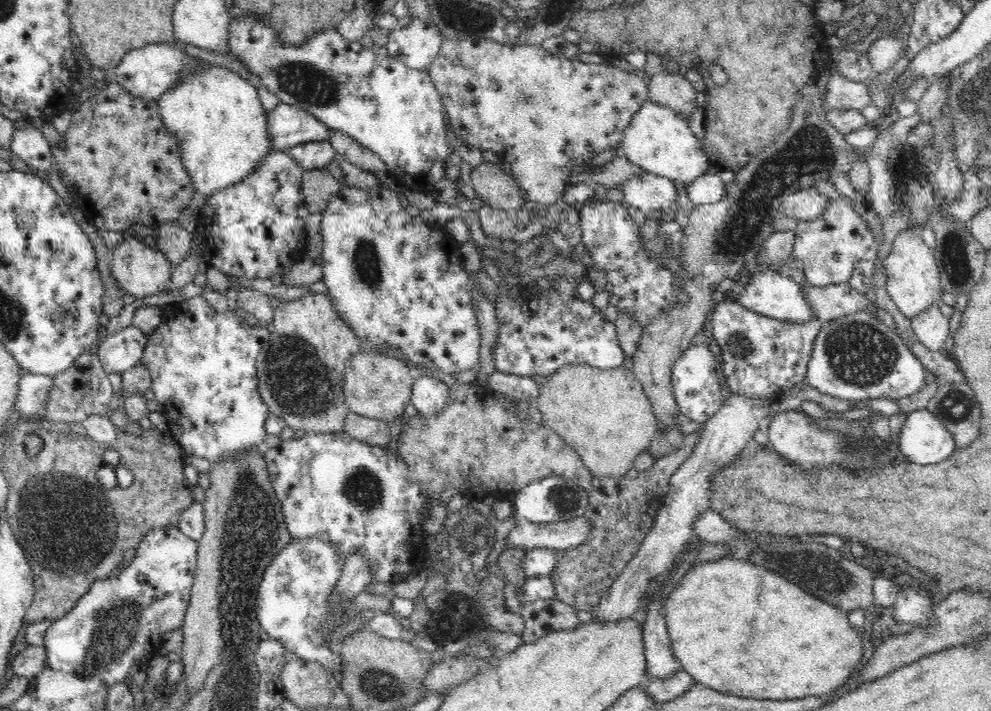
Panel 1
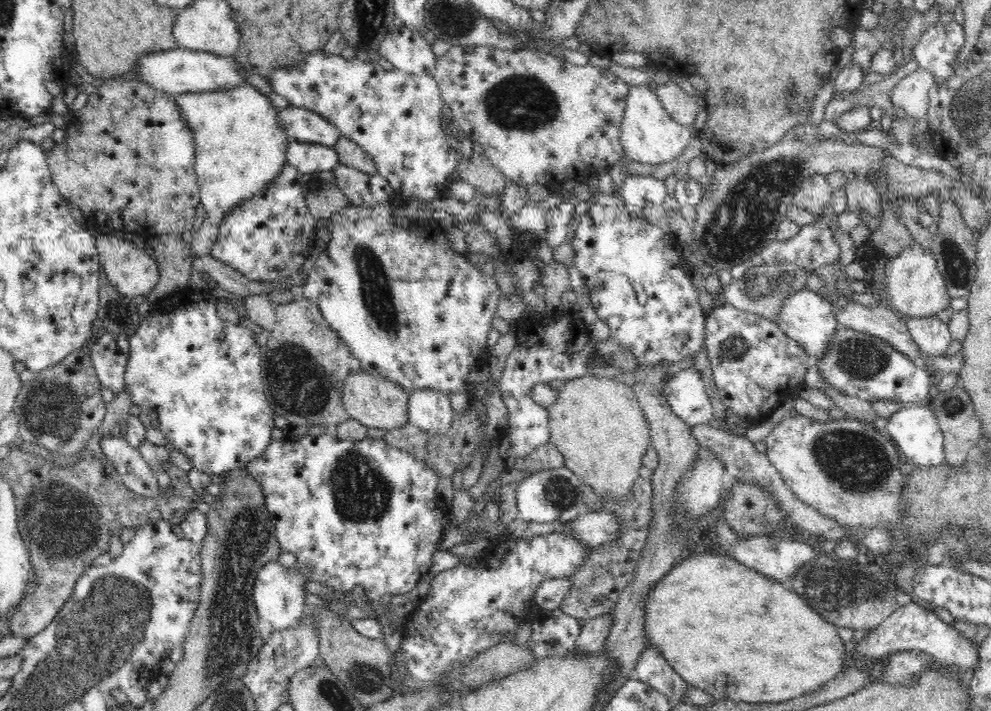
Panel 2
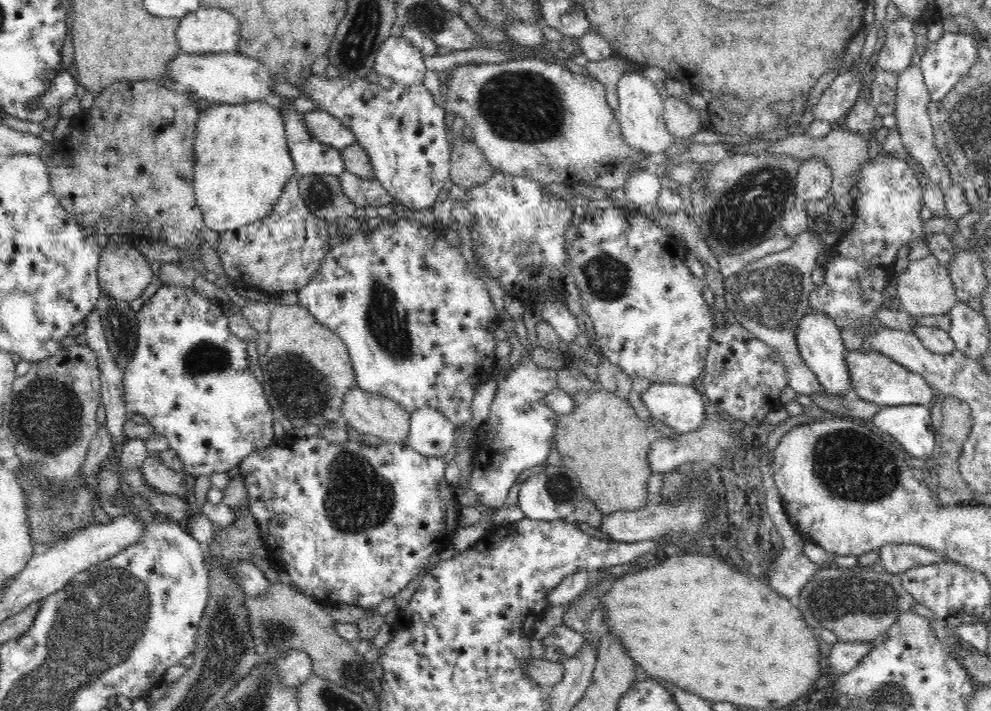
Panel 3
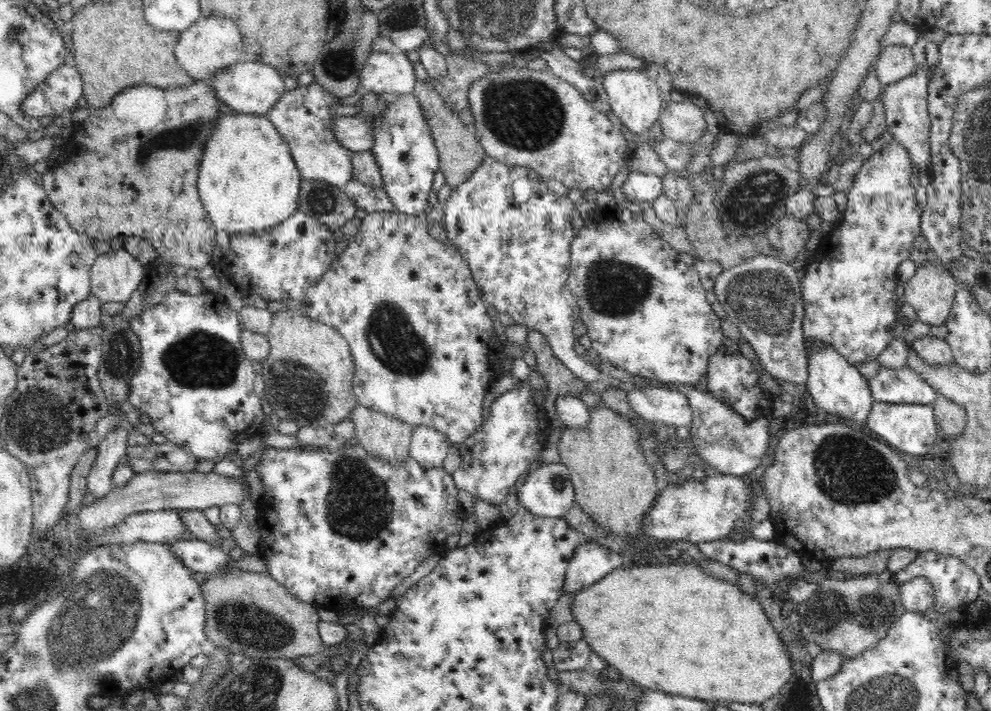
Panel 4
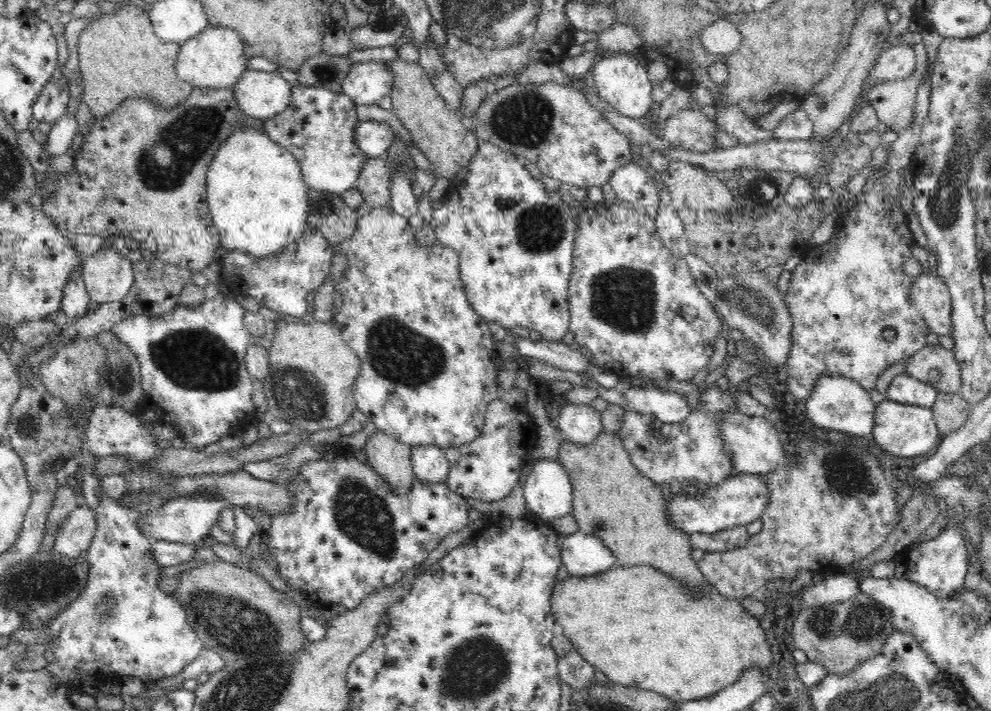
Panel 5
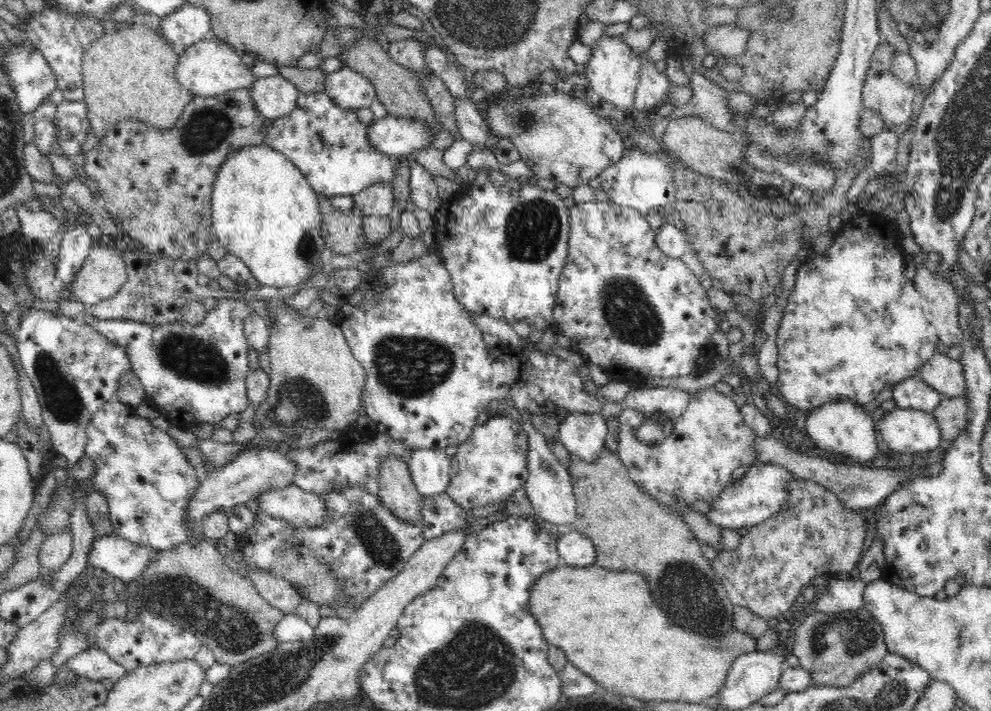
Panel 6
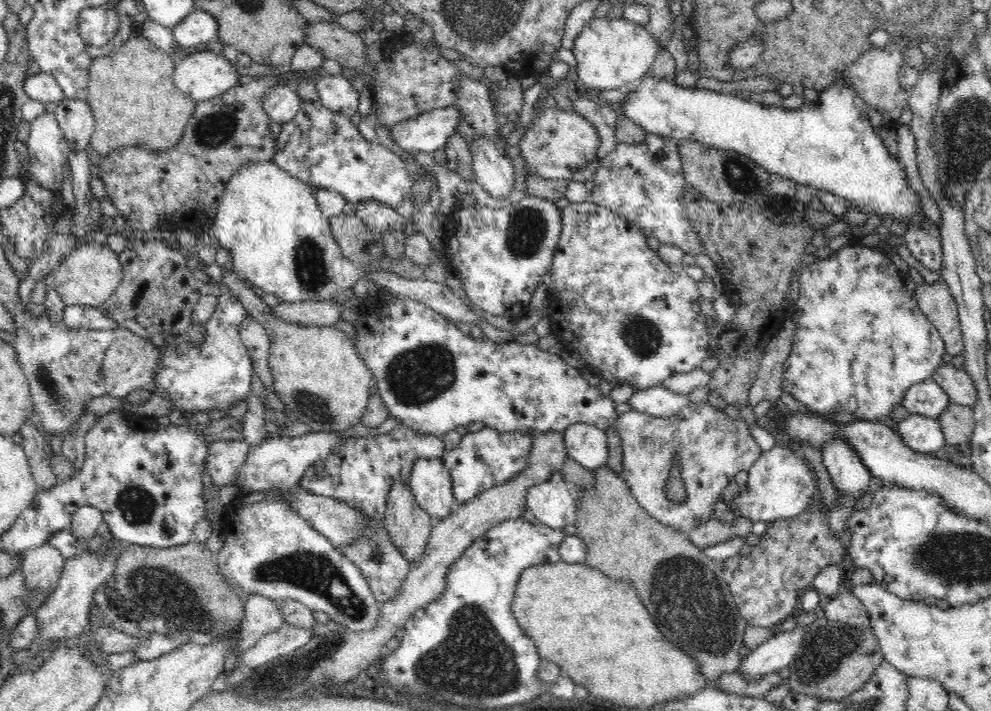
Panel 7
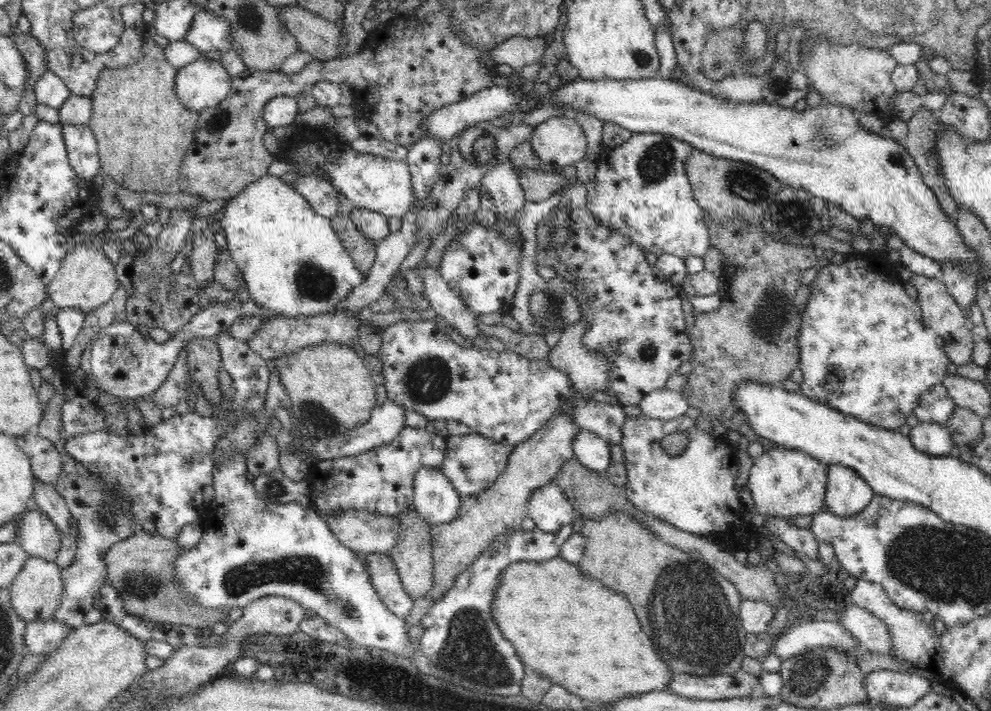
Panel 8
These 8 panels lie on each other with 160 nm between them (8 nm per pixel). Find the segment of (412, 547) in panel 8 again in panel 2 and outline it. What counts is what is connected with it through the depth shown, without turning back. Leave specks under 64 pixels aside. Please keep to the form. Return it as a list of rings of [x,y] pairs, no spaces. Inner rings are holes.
[[[363,370],[350,374],[343,384],[343,405],[349,418],[368,428],[390,431],[408,424],[408,401],[409,394],[403,388],[383,376],[368,374]]]

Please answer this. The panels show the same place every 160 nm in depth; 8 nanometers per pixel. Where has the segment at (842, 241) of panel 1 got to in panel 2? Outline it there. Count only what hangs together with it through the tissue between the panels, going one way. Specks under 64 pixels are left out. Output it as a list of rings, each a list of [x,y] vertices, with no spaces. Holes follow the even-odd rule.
[[[827,212],[823,214],[821,220],[818,220],[816,224],[802,226],[796,236],[785,241],[776,239],[770,246],[766,246],[764,250],[761,250],[760,254],[753,256],[750,260],[745,260],[738,266],[733,266],[730,269],[732,278],[740,278],[749,268],[760,265],[794,263],[812,271],[819,266],[824,266],[824,264],[832,264],[833,262],[839,261],[840,247],[834,238],[834,232],[839,229],[837,217],[833,213]]]

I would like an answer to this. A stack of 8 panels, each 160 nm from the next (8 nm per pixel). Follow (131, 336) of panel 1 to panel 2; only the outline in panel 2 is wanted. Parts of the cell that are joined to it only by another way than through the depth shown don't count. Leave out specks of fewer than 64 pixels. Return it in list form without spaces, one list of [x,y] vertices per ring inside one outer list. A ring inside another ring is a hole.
[[[110,333],[100,335],[96,342],[90,347],[90,356],[93,360],[95,373],[101,382],[103,388],[109,388],[113,392],[113,396],[118,396],[125,388],[124,375],[127,369],[127,360],[129,357],[129,346],[128,338],[126,336],[120,336]]]

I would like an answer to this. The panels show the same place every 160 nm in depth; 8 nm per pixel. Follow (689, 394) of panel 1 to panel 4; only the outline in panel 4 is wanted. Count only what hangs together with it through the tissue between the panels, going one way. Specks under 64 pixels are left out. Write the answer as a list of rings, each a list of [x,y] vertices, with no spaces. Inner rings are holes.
[[[646,386],[628,392],[631,409],[650,422],[664,422],[679,433],[688,429],[693,421],[693,412],[688,399],[677,390],[663,386]]]

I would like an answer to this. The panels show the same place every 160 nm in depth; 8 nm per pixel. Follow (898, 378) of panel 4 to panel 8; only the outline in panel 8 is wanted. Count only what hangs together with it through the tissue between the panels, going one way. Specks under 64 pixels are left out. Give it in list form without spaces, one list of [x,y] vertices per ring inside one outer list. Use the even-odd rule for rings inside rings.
[[[940,383],[922,392],[914,413],[919,422],[944,424],[950,420],[955,407],[954,399],[950,397],[943,383]]]

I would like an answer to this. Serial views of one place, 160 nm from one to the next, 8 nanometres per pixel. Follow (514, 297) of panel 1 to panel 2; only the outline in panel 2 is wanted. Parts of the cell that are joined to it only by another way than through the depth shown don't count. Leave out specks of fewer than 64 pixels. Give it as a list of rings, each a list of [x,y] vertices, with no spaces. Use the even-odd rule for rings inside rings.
[[[559,310],[556,313],[543,313],[532,320],[514,322],[517,344],[508,355],[499,380],[499,391],[508,409],[508,420],[498,440],[508,436],[509,459],[524,458],[536,448],[548,444],[550,429],[548,411],[535,403],[530,392],[534,386],[548,385],[552,380],[568,380],[588,375],[593,360],[599,365],[608,366],[605,358],[597,351],[599,342],[588,333],[588,326],[582,323],[578,312]]]

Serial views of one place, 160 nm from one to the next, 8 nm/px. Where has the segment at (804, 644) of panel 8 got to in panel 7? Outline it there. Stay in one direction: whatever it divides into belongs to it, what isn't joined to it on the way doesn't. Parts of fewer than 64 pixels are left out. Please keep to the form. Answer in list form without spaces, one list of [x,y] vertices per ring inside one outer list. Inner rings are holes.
[[[806,625],[797,626],[792,630],[774,633],[742,660],[738,671],[748,679],[759,679],[790,666],[806,636],[806,628]]]

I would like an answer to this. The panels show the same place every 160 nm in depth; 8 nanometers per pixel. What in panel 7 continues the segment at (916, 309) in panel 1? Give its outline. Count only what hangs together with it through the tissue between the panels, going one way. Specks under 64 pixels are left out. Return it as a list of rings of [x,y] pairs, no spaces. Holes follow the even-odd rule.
[[[943,280],[931,284],[917,285],[914,292],[918,306],[927,320],[943,338],[945,349],[950,356],[964,353],[964,339],[959,322],[957,302]]]

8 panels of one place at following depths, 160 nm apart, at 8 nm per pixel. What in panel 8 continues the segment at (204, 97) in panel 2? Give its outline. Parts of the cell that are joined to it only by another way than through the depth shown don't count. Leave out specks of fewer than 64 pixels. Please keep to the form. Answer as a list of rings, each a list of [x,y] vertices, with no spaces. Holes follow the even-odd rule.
[[[264,176],[257,182],[249,185],[240,194],[234,196],[227,206],[224,207],[224,218],[220,220],[220,225],[224,229],[226,235],[228,253],[232,255],[232,259],[238,268],[241,270],[245,280],[245,286],[247,291],[250,293],[251,300],[253,300],[260,308],[267,308],[271,310],[273,314],[280,314],[280,317],[312,317],[317,314],[329,313],[344,300],[361,282],[364,282],[366,272],[360,272],[353,263],[352,257],[346,252],[340,237],[336,234],[333,229],[331,219],[320,216],[317,212],[312,210],[309,202],[301,194],[298,194],[294,190],[293,186],[288,186],[284,183],[281,178],[276,176]]]

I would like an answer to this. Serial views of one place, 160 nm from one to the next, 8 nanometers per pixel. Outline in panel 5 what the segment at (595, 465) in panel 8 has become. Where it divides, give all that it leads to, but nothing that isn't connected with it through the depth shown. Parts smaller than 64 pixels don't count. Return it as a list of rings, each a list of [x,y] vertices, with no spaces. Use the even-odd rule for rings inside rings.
[[[567,403],[561,408],[558,428],[567,442],[592,444],[602,432],[602,415],[590,404]]]

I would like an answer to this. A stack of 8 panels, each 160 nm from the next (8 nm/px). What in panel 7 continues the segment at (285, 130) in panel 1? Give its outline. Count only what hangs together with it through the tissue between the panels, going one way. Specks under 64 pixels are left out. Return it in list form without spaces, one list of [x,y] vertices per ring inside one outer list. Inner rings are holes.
[[[454,105],[420,114],[388,128],[393,140],[406,152],[434,152],[445,146],[462,123],[461,111]]]

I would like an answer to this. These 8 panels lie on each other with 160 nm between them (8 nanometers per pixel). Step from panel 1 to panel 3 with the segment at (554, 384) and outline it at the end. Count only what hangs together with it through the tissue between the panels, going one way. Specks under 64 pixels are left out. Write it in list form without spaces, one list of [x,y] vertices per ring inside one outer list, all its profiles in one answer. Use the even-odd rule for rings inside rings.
[[[580,390],[573,397],[574,410],[556,418],[553,440],[562,464],[572,469],[581,481],[583,496],[608,517],[612,512],[638,510],[649,503],[648,478],[652,474],[648,451],[653,434],[628,400],[613,392]]]

